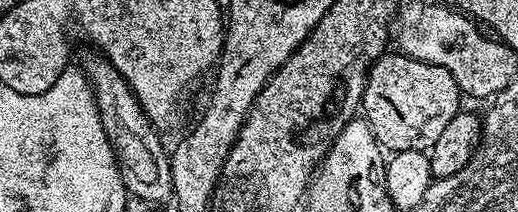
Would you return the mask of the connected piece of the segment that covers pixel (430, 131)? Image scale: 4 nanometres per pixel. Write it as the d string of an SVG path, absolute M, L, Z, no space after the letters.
M384 53L366 75L361 114L372 129L374 140L387 152L425 151L436 145L448 121L456 117L464 96L456 85L456 77L440 65L412 59L401 53Z

